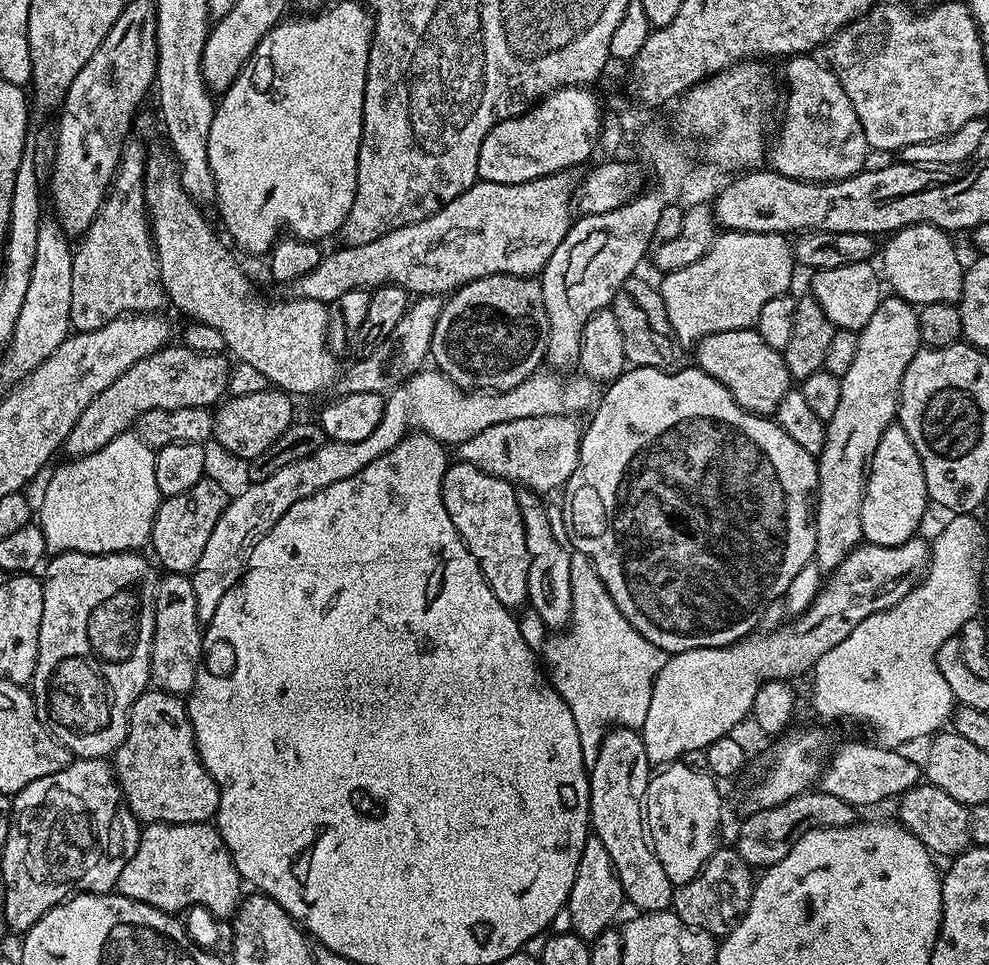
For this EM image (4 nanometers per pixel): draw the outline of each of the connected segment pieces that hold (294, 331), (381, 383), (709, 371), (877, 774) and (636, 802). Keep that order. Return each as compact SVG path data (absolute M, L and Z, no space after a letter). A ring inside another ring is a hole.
M171 151L156 152L147 157L144 165L144 197L148 203L148 219L152 221L152 247L160 263L160 281L164 295L180 312L185 312L195 323L214 326L224 339L224 347L241 364L255 366L266 374L269 385L293 397L308 396L337 379L337 357L328 351L328 305L317 300L276 300L271 304L258 293L252 292L252 284L240 264L228 253L229 245L216 237L214 229L203 216L201 205L186 194L180 177L180 165Z
M416 296L409 303L406 314L394 330L371 352L361 355L348 369L343 369L343 395L350 394L391 394L395 388L406 383L415 372L425 367L432 350L434 326L444 309L444 296ZM425 360L425 364L424 364Z
M755 328L726 330L718 334L710 334L695 345L694 352L696 352L695 367L705 372L710 378L717 380L732 395L734 402L738 402L738 406L742 406L748 412L753 412L755 416L775 417L778 404L793 387L794 381L786 370L786 362L782 353L766 346L766 342L762 342Z
M879 743L872 744L844 744L836 753L831 753L826 767L818 781L819 791L826 794L832 794L834 798L840 798L842 802L853 806L860 804L880 804L883 800L899 797L901 793L910 791L922 780L922 768L919 763L916 764L908 756L903 756L903 751L895 748L885 748Z
M613 727L602 738L598 762L594 762L590 769L588 815L591 831L600 839L602 846L606 846L606 851L614 862L614 870L618 874L625 901L629 905L633 904L640 912L667 912L672 907L674 885L670 878L666 878L666 870L662 870L662 862L658 862L653 845L646 835L646 797L649 779L650 765L646 758L643 735L635 728Z

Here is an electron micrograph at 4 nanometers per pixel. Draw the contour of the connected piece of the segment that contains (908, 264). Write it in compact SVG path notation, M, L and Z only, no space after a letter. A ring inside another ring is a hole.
M912 224L900 228L881 247L883 281L891 288L891 293L901 300L919 306L930 302L957 303L964 289L965 267L958 258L953 237L943 228L933 224Z

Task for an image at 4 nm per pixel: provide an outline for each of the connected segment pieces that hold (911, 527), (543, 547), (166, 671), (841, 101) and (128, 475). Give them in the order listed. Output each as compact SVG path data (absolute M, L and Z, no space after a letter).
M894 422L878 438L878 446L868 461L862 498L862 534L870 544L893 548L913 539L924 520L924 511L930 508L926 478L922 474L922 462L910 434L898 422Z
M531 490L521 491L518 506L522 514L522 526L526 530L526 554L530 554L530 574L528 575L527 603L542 618L549 630L567 629L572 618L572 595L570 594L569 549L556 540L552 520L546 509L540 505L541 497Z
M179 572L167 573L156 589L151 683L159 691L169 692L171 696L187 697L196 681L203 654L204 633L198 618L198 602L194 599L191 579Z
M812 54L793 56L784 68L784 80L788 83L788 97L784 100L784 121L780 124L780 133L776 136L776 149L771 149L770 164L783 176L795 180L811 180L813 184L829 184L832 180L845 180L865 171L869 163L868 139L862 130L862 122L858 122L858 114L854 114L854 106L850 98L846 98L846 90L842 90L842 82L827 63L819 64Z
M135 434L115 436L106 446L89 456L69 459L48 480L44 497L38 500L38 523L44 531L49 553L81 552L105 556L115 552L135 552L151 541L154 514L158 514L161 494L154 478L154 449Z

